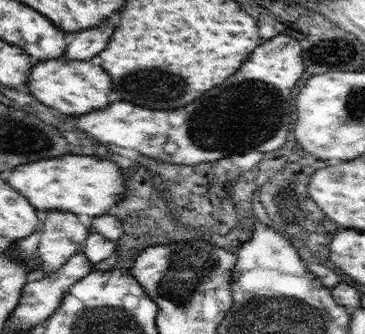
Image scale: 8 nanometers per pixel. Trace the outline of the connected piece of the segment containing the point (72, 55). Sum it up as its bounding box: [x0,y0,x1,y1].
[65,20,114,60]

